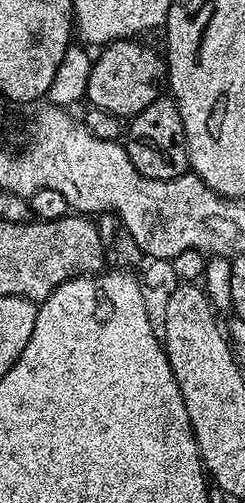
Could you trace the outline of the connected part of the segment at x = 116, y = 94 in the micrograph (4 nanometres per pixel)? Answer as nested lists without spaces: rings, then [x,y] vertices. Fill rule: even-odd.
[[[129,38],[126,40],[115,40],[113,44],[99,49],[100,57],[96,56],[92,61],[90,70],[89,86],[86,100],[93,108],[101,108],[119,118],[131,118],[137,116],[150,102],[161,99],[166,88],[166,60],[159,51],[155,52],[148,44],[143,44],[143,39]]]

